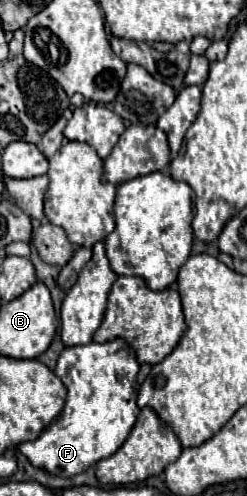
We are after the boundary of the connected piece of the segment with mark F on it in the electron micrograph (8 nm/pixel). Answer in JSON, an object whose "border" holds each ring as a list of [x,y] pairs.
{"border":[[[124,339],[64,347],[54,369],[68,389],[62,415],[52,421],[38,439],[18,445],[18,451],[26,455],[34,467],[42,467],[60,477],[78,475],[100,459],[110,457],[126,441],[140,413],[136,405],[138,371],[136,353]]]}

